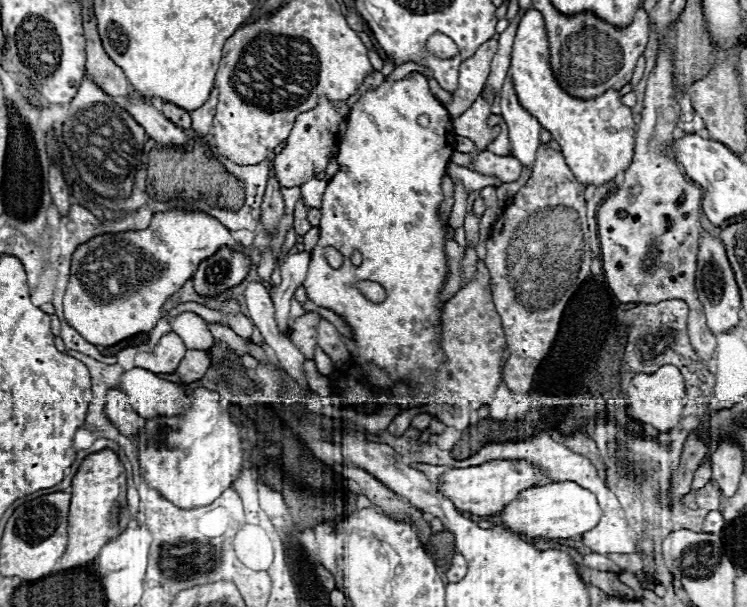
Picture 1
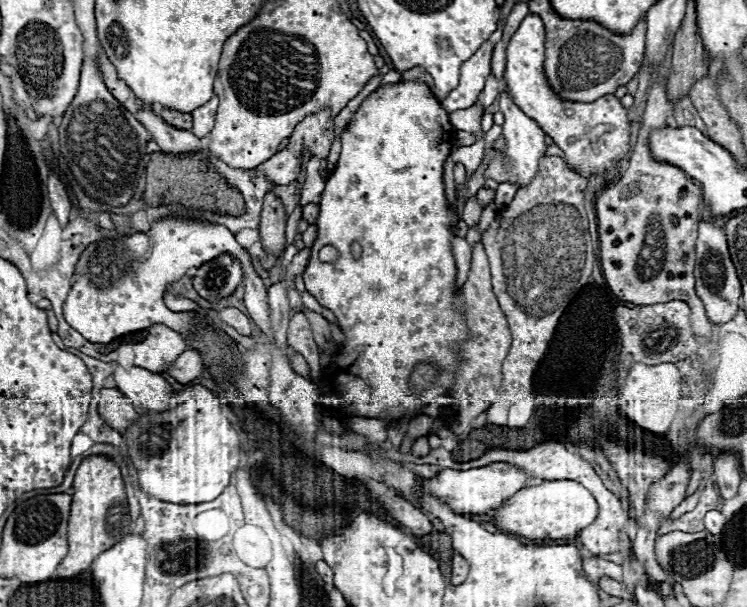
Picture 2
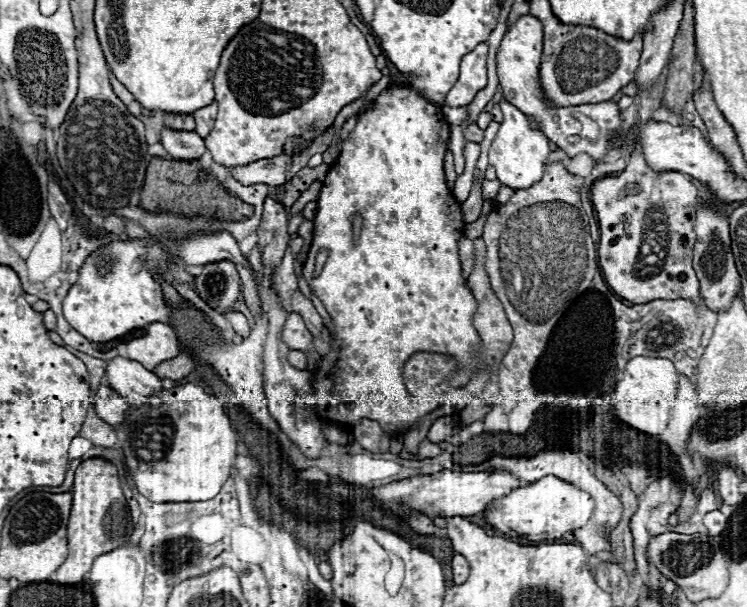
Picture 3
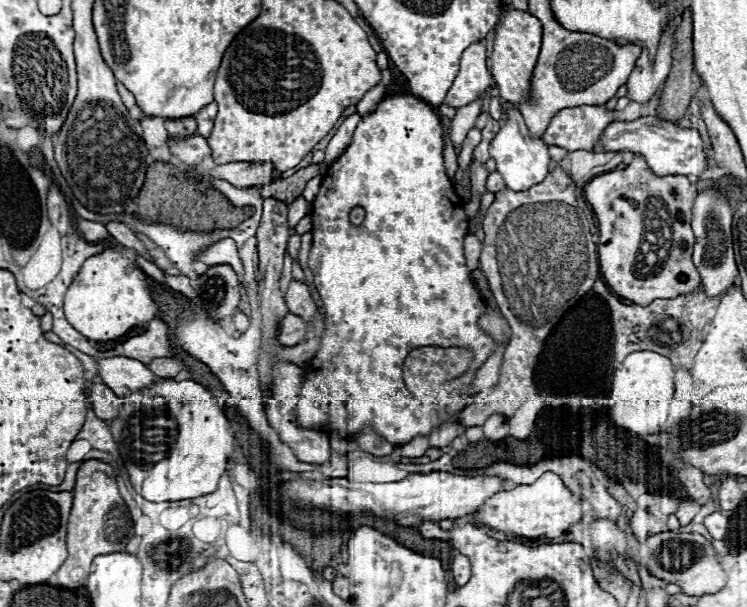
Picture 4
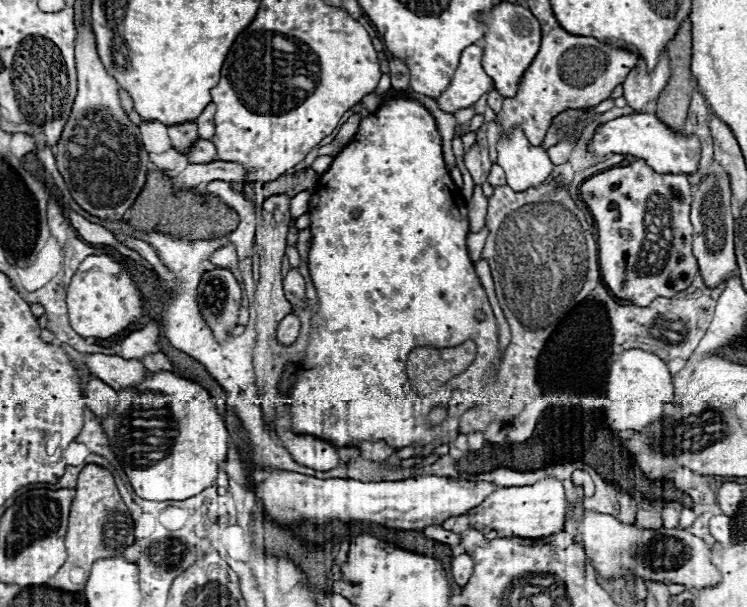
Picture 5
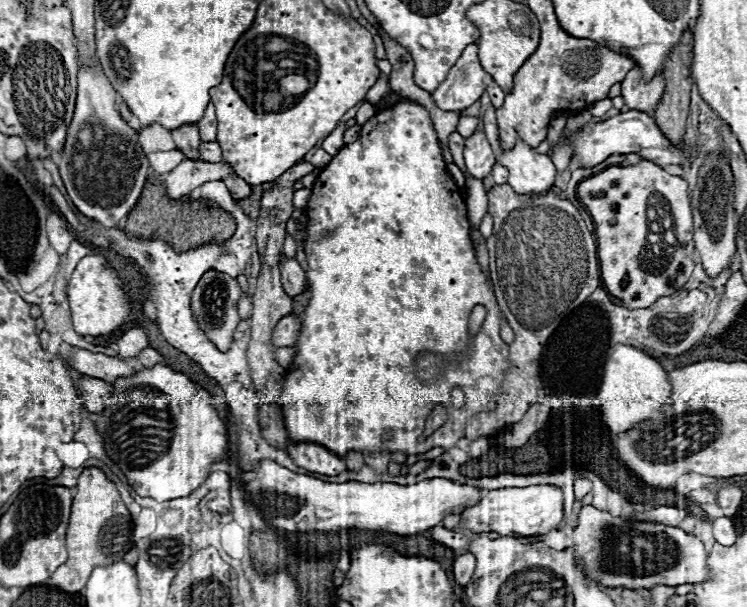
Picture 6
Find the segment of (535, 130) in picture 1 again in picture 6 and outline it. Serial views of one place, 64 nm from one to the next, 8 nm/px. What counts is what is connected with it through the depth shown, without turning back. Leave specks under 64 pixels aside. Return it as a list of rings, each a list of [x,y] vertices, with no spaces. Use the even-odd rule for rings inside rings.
[[[516,140],[514,148],[502,150],[498,164],[508,168],[508,184],[514,188],[516,194],[542,194],[554,186],[556,168],[546,154],[538,154],[536,148],[530,148],[524,140]]]

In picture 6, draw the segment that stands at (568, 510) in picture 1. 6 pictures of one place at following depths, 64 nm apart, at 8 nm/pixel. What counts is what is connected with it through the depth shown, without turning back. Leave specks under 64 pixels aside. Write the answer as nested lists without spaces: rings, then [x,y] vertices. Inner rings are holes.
[[[538,484],[528,488],[502,488],[490,490],[480,504],[466,508],[462,514],[462,526],[470,528],[470,532],[498,532],[500,536],[542,536],[550,530],[556,530],[564,516],[564,498],[560,488]]]

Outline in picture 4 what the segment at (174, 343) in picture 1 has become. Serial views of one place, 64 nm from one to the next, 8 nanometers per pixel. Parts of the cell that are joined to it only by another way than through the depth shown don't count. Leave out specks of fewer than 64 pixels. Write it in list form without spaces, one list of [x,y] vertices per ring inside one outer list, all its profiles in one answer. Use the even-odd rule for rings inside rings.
[[[162,320],[148,322],[148,328],[144,334],[128,338],[120,348],[122,352],[119,352],[119,355],[140,360],[146,366],[156,358],[170,358],[174,354],[170,330]]]

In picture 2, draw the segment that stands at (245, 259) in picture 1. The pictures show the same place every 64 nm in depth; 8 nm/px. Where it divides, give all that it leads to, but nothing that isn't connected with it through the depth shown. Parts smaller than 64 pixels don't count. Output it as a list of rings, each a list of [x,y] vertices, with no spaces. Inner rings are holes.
[[[220,254],[216,260],[202,264],[192,280],[194,280],[194,290],[202,298],[216,302],[220,298],[230,296],[240,286],[242,266],[234,256]]]

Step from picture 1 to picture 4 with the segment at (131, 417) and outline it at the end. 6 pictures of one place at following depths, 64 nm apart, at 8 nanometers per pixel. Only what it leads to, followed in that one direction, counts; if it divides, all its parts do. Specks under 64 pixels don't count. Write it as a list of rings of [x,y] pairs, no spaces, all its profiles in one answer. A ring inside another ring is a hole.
[[[92,384],[90,402],[92,402],[96,416],[100,416],[102,420],[114,420],[120,414],[120,408],[122,408],[122,398],[118,398],[104,384]]]

